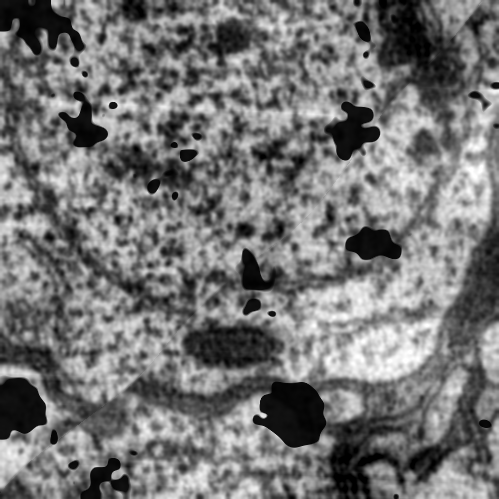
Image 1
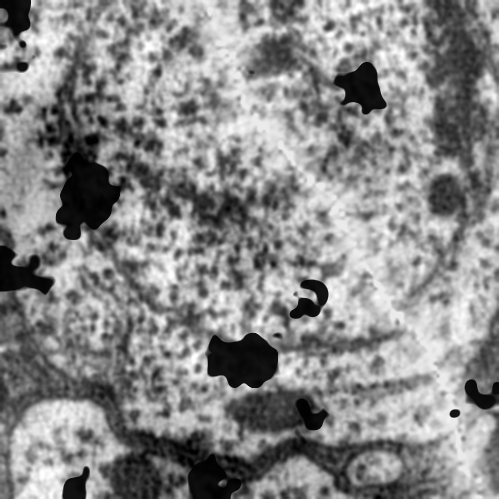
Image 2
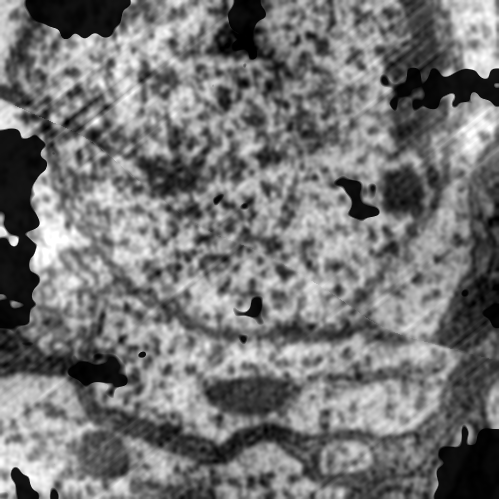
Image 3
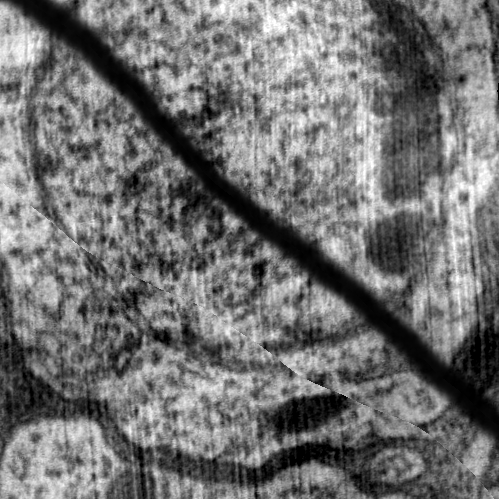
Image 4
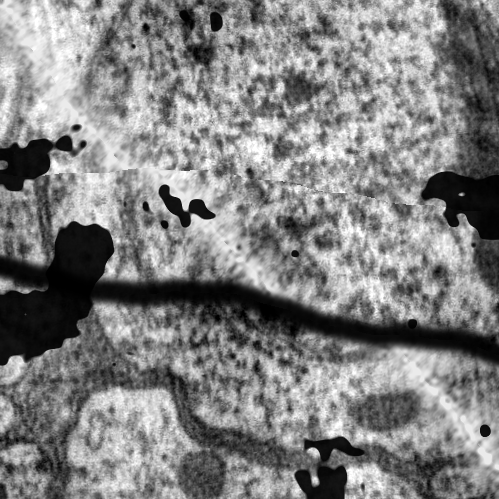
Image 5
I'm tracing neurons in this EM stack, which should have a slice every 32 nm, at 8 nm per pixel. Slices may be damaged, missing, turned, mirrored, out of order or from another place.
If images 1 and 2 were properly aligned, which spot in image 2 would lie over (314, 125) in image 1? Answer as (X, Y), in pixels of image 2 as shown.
(363, 142)

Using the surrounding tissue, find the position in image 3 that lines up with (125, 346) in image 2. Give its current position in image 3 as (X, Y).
(99, 325)

